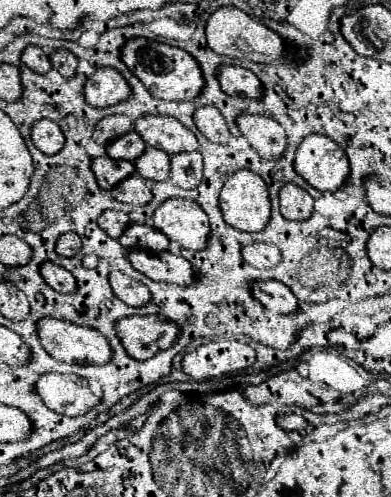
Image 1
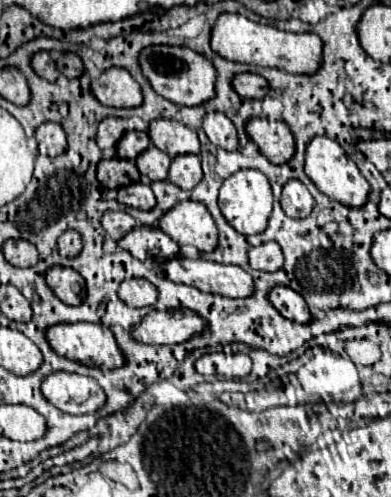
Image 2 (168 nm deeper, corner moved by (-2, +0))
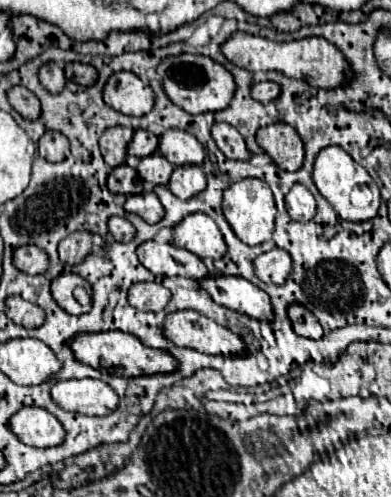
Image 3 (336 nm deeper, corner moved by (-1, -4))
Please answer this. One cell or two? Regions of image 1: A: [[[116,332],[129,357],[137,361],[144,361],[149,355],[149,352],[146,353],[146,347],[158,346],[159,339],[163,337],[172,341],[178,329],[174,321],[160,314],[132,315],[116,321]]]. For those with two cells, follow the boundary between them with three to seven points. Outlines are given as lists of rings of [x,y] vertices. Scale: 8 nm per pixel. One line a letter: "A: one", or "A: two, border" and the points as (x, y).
A: one

